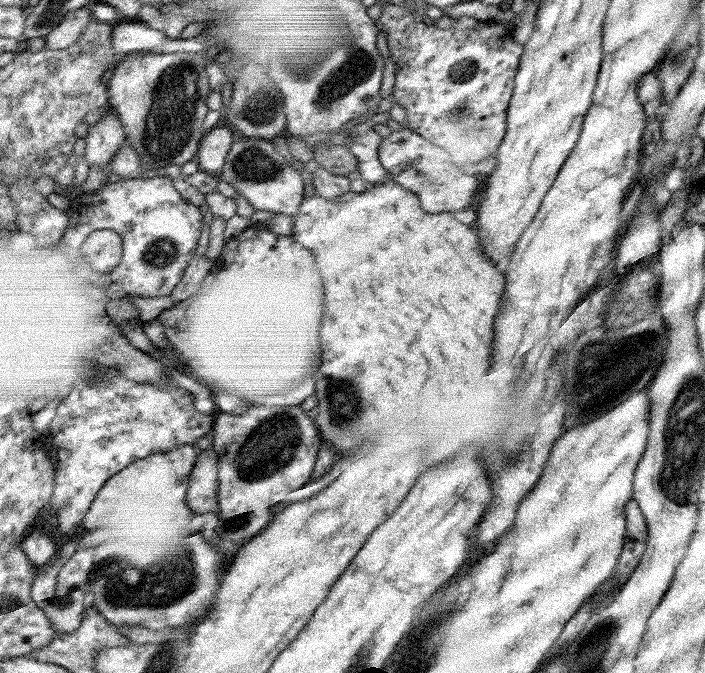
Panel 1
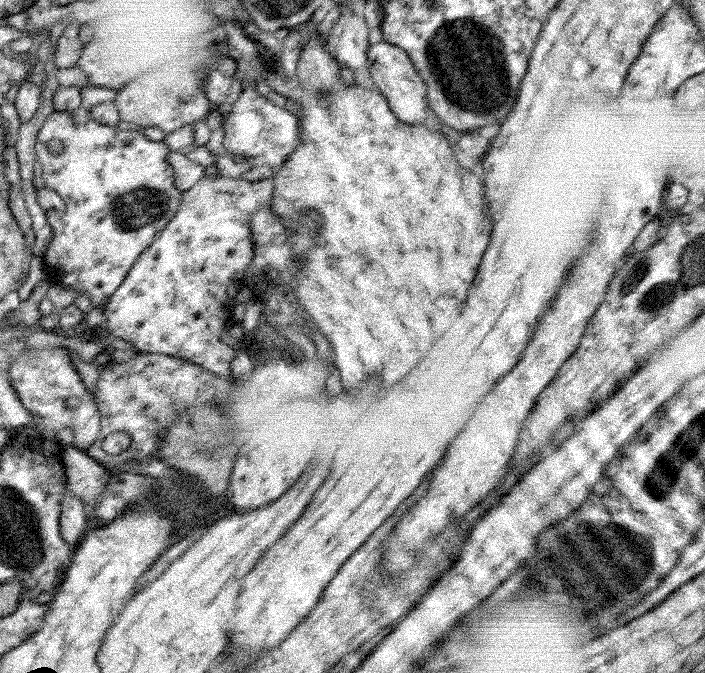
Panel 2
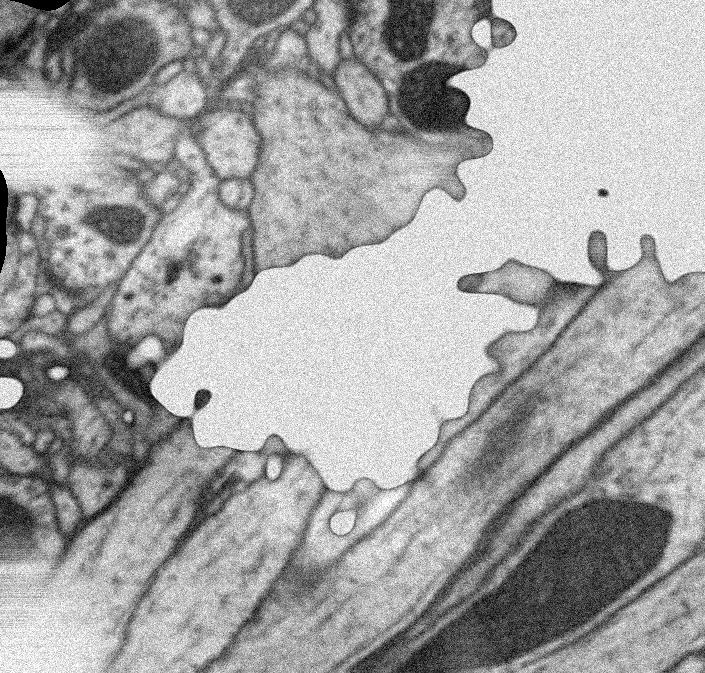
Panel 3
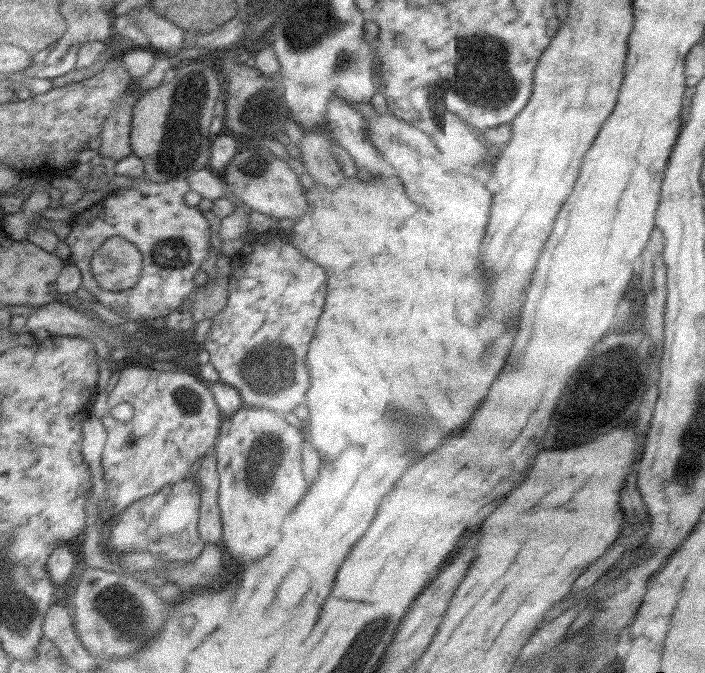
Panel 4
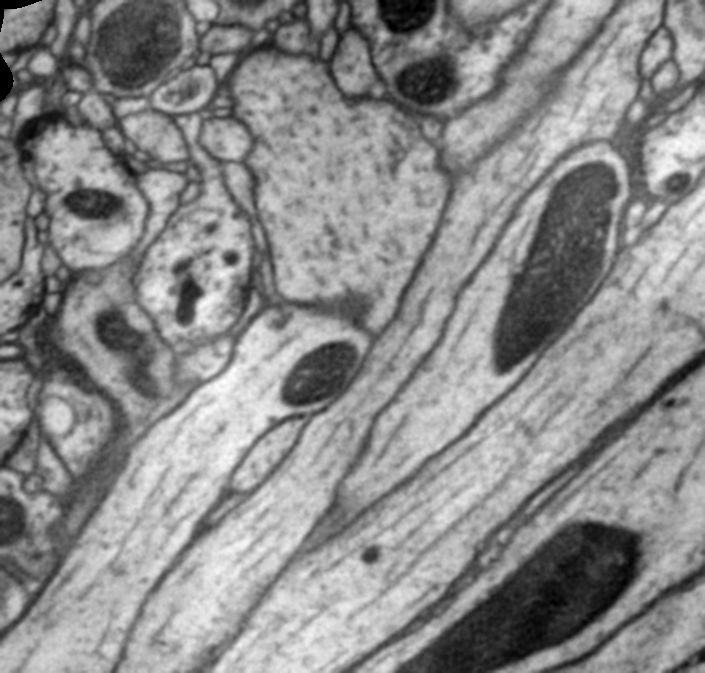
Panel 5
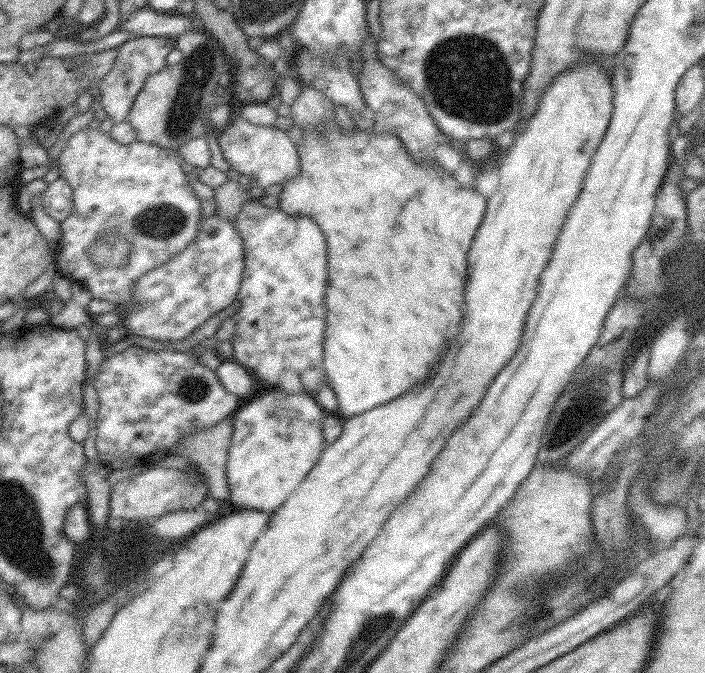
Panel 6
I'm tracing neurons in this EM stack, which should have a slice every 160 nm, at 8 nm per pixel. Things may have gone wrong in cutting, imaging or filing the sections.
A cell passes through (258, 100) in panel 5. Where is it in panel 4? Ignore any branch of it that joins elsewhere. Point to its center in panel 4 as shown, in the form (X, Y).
(393, 332)

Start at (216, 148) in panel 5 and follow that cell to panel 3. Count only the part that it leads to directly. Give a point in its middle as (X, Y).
(234, 149)

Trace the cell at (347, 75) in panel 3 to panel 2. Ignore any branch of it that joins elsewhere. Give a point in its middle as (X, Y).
(393, 72)

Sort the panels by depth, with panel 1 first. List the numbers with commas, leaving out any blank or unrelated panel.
1, 4, 6, 2, 3, 5

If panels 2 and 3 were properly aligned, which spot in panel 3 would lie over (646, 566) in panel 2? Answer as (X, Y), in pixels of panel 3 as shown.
(654, 545)

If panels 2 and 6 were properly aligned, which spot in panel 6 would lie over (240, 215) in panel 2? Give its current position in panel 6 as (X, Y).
(241, 230)

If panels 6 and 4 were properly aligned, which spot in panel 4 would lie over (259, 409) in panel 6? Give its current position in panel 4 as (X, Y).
(240, 424)

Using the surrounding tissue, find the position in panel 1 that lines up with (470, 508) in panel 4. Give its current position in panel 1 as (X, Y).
(492, 497)

